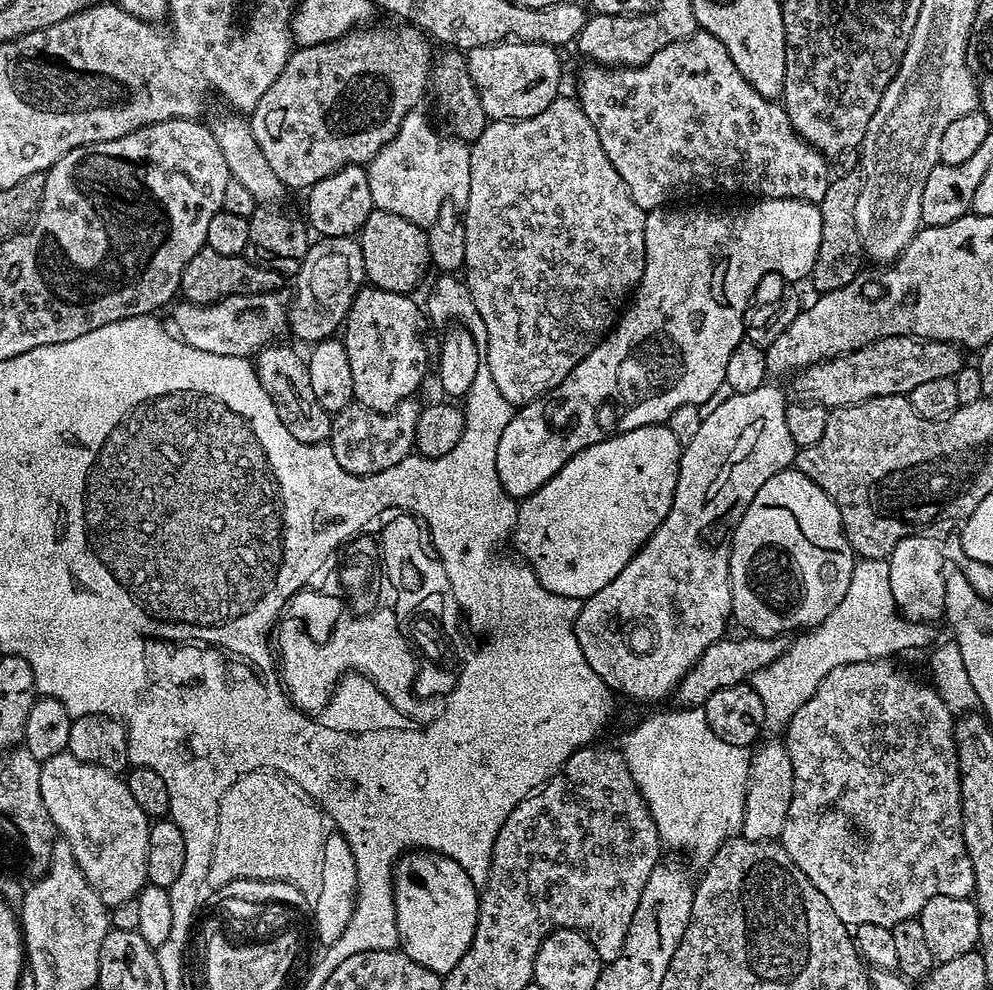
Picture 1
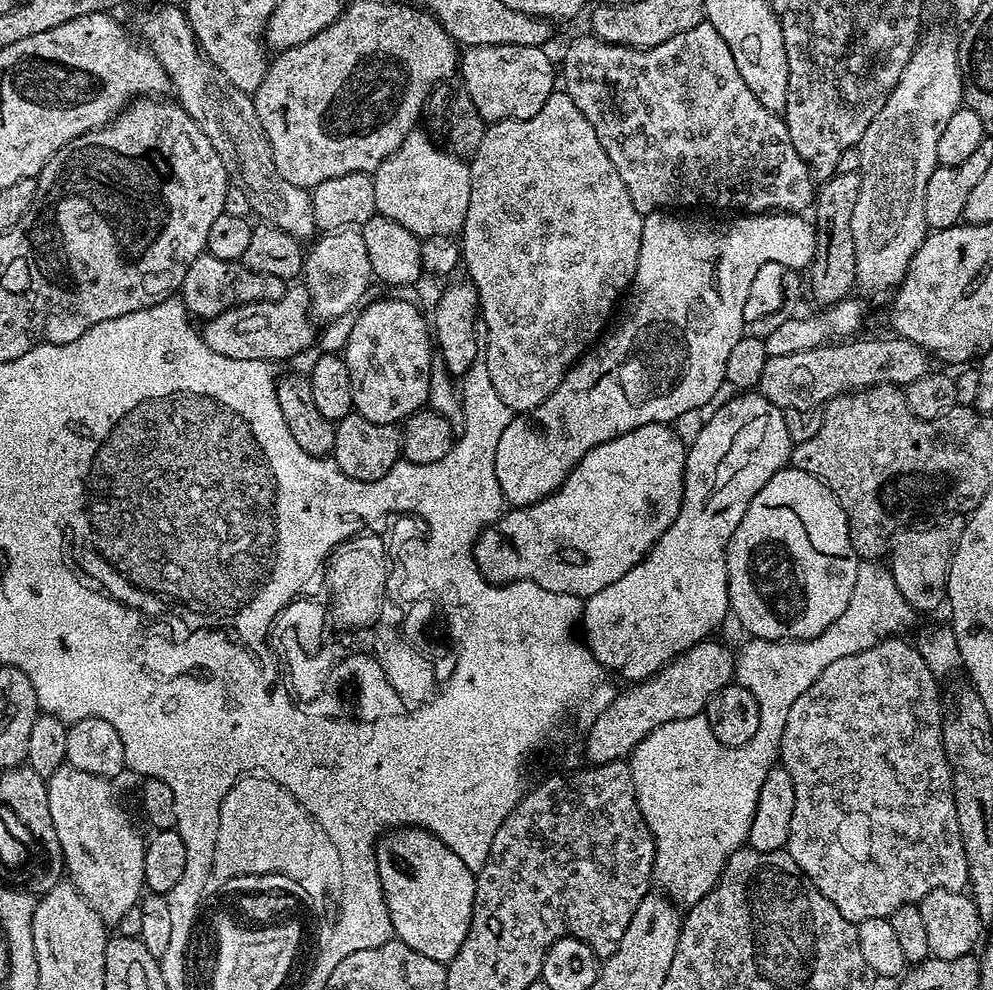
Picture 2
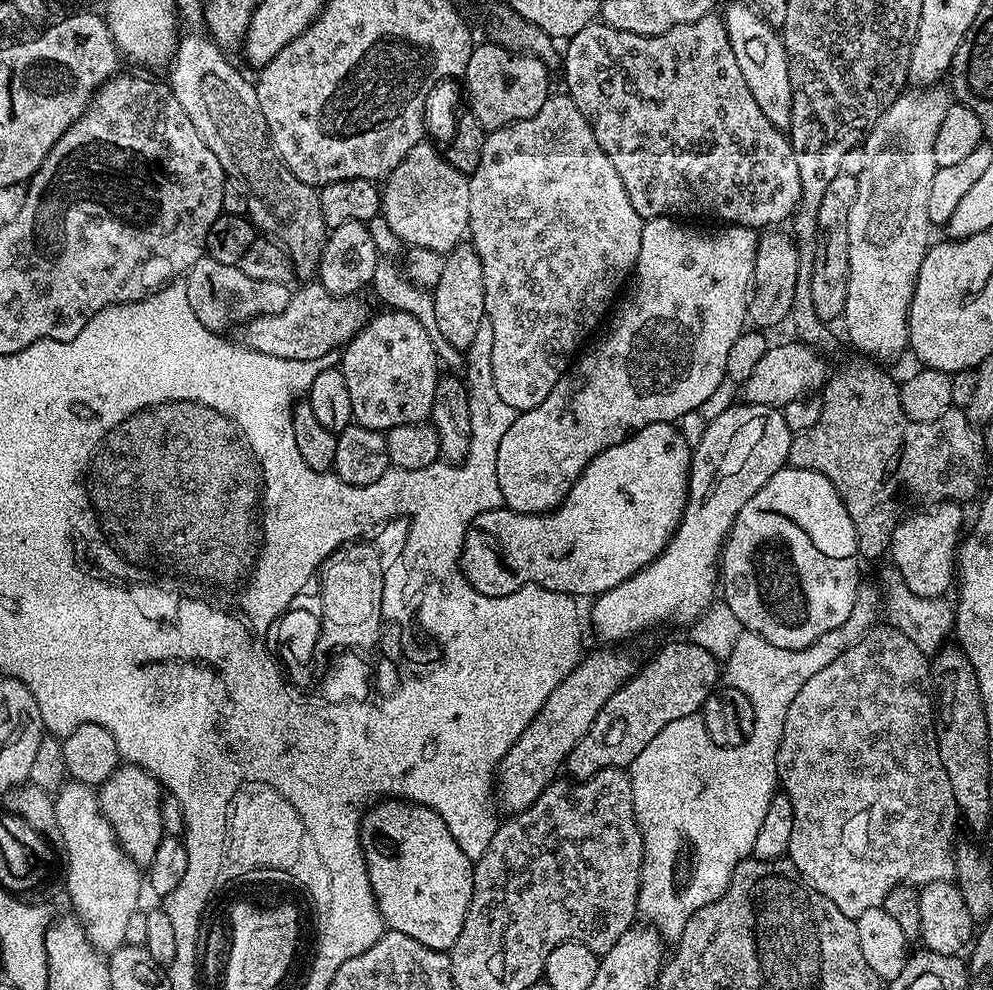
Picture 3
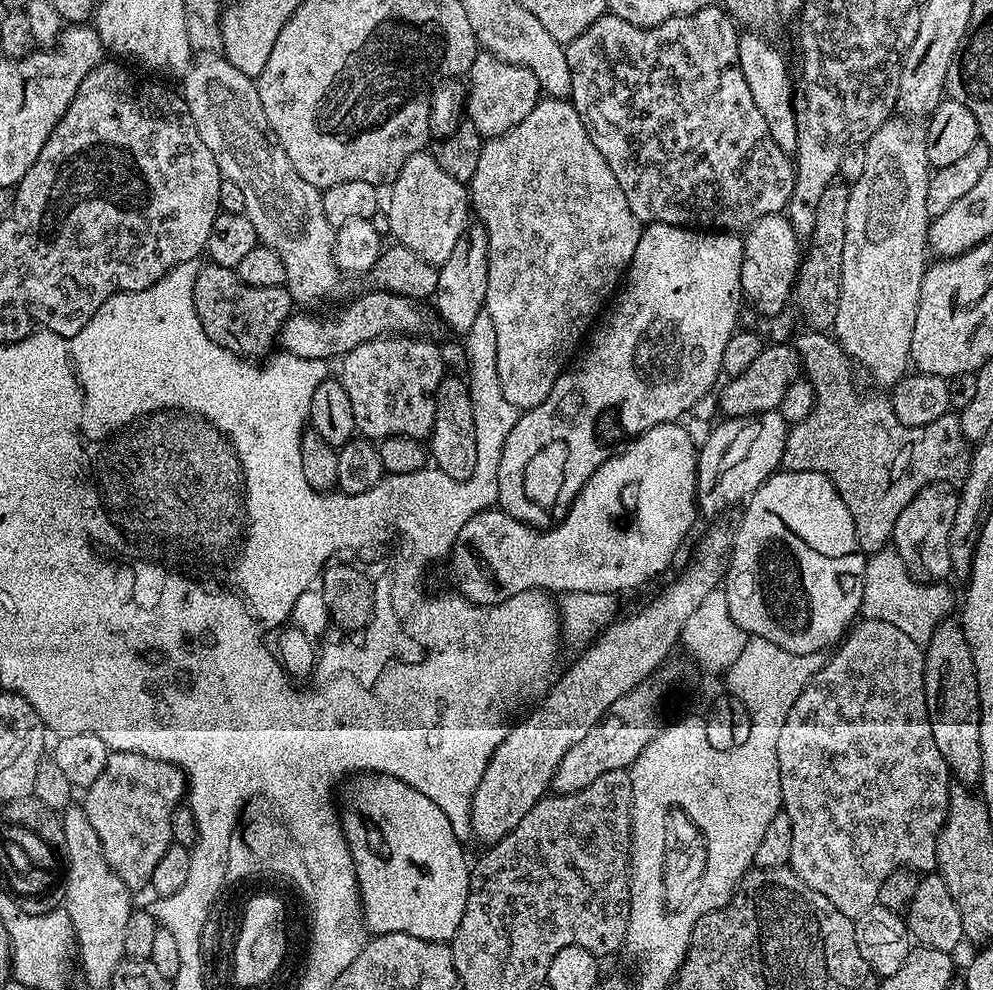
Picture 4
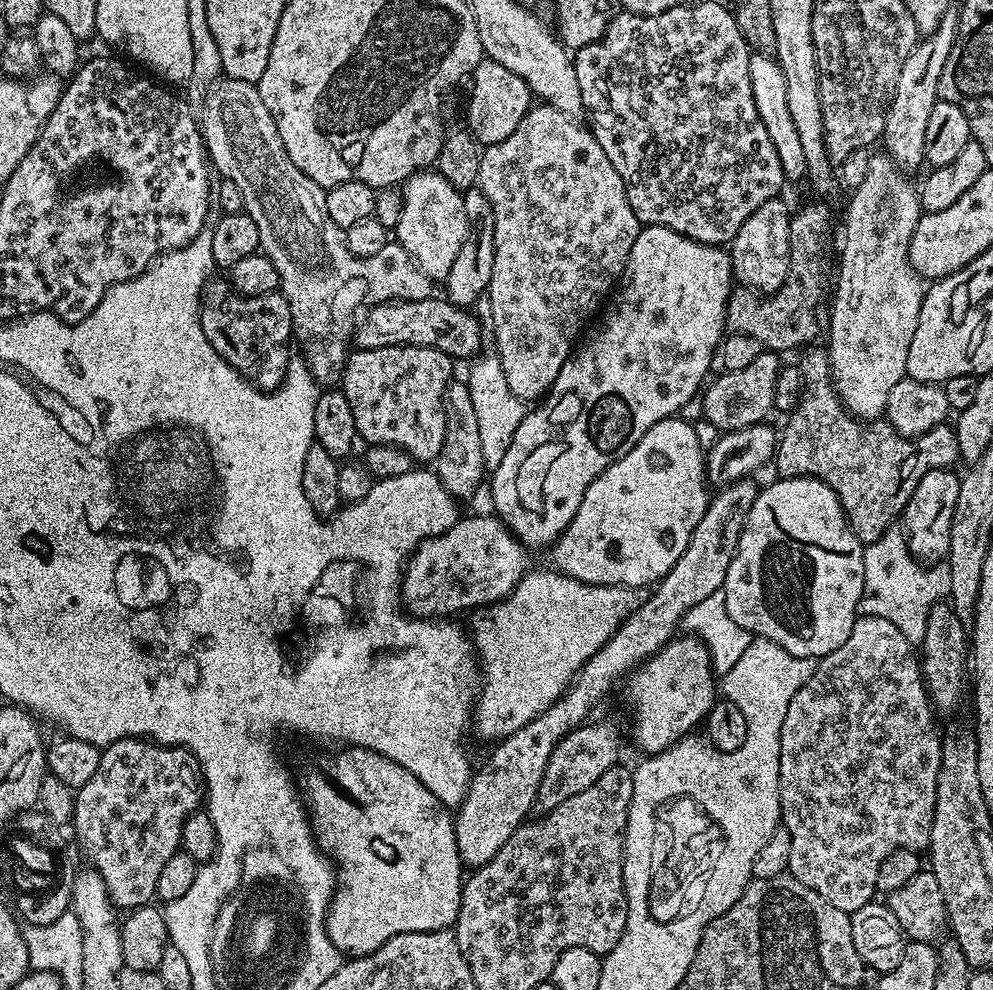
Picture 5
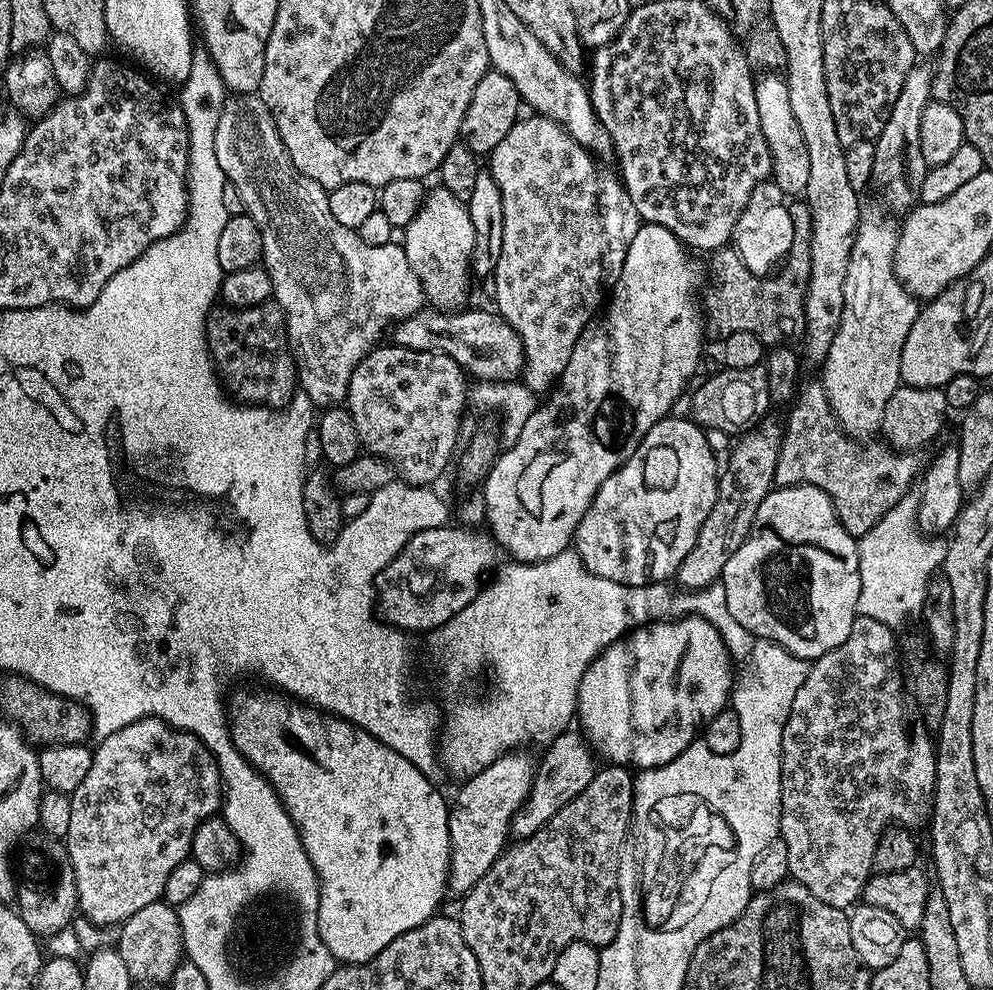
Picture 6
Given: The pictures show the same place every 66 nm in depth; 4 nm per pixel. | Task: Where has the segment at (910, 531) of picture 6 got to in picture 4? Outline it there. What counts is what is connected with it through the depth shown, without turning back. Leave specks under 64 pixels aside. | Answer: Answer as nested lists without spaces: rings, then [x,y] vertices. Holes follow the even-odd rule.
[[[885,546],[867,557],[864,565],[864,600],[860,604],[860,612],[867,619],[890,622],[890,626],[898,626],[902,634],[914,638],[914,642],[923,646],[930,642],[930,634],[934,634],[937,626],[943,620],[949,619],[957,607],[957,593],[955,596],[946,585],[944,582],[915,580],[906,570],[895,548]]]

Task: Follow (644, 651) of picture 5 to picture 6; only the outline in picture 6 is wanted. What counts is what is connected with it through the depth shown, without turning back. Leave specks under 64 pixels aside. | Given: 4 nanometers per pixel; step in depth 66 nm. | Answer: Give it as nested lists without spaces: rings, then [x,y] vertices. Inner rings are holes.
[[[772,418],[765,419],[750,432],[745,432],[733,443],[732,451],[726,457],[726,463],[716,481],[716,501],[706,514],[702,530],[694,542],[694,550],[686,554],[675,579],[680,580],[679,587],[684,590],[705,588],[717,583],[723,577],[726,562],[734,555],[734,550],[746,542],[750,526],[754,526],[754,514],[758,506],[768,497],[774,487],[774,470],[778,466],[778,450],[784,437],[784,429]],[[527,751],[508,752],[502,758],[490,762],[478,774],[467,777],[460,793],[450,804],[448,825],[452,839],[452,857],[448,867],[448,892],[463,897],[494,866],[494,862],[505,851],[510,840],[512,819],[523,806],[524,799],[532,789],[537,761],[527,756]]]

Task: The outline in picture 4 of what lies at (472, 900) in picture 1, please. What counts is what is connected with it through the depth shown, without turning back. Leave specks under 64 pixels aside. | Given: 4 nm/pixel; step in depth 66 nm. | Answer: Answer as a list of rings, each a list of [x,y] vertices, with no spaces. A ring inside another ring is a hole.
[[[381,772],[353,775],[347,784],[340,823],[344,826],[344,837],[354,862],[360,887],[360,907],[369,933],[410,934],[439,944],[451,941],[466,910],[470,860],[464,857],[465,845],[454,834],[450,818],[446,818],[446,814],[442,814],[440,807],[430,802],[422,790],[393,776],[383,776]]]

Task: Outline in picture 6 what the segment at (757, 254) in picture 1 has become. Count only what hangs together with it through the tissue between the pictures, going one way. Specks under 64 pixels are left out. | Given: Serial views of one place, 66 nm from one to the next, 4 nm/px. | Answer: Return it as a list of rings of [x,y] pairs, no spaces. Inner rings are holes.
[[[641,223],[638,234],[634,234],[634,242],[630,242],[630,250],[626,250],[626,262],[622,262],[622,274],[618,274],[618,282],[606,300],[606,307],[582,330],[578,342],[574,342],[574,354],[570,354],[570,362],[566,362],[566,370],[560,375],[554,387],[547,393],[545,404],[535,405],[530,418],[522,426],[522,434],[518,442],[507,445],[496,457],[496,464],[488,471],[488,476],[483,482],[482,491],[485,498],[487,512],[486,528],[493,540],[505,553],[508,552],[516,560],[521,560],[524,566],[537,564],[543,560],[554,558],[558,554],[569,551],[573,543],[576,528],[582,522],[594,494],[638,450],[642,438],[660,420],[671,413],[674,402],[693,383],[692,375],[700,364],[700,355],[704,352],[704,332],[706,333],[706,316],[702,311],[702,284],[700,288],[700,264],[692,260],[693,253],[689,251],[666,226]]]

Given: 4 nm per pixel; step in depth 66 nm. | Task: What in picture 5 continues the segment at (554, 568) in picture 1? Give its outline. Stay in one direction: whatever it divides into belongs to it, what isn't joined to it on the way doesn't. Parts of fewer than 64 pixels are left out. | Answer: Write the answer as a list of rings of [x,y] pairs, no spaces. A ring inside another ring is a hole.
[[[669,418],[650,426],[646,434],[622,458],[618,458],[586,490],[578,514],[566,530],[551,545],[552,560],[557,569],[573,576],[578,582],[643,588],[655,586],[671,570],[674,562],[682,558],[694,526],[702,522],[710,499],[710,485],[706,475],[706,449],[698,442],[692,424],[679,418]],[[489,514],[457,519],[450,530],[430,535],[421,541],[408,557],[398,585],[403,607],[411,615],[421,618],[448,618],[456,614],[452,612],[467,613],[469,610],[498,604],[514,591],[516,583],[529,571],[528,555],[529,549],[500,521],[499,516]]]

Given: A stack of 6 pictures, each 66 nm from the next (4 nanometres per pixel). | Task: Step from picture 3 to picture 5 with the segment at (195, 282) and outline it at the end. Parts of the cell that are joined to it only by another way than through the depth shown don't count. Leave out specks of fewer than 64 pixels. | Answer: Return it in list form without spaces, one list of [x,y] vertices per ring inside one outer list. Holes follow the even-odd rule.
[[[213,278],[200,296],[200,321],[206,342],[218,350],[230,367],[252,381],[261,392],[278,388],[288,372],[288,343],[293,343],[290,306],[278,290],[270,294],[243,296],[232,289],[227,279]]]

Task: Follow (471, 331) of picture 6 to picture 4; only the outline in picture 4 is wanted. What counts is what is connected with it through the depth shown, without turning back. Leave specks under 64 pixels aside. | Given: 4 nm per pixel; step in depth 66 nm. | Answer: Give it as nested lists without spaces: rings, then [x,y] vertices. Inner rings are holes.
[[[375,291],[362,293],[357,300],[342,305],[337,312],[332,312],[329,316],[315,316],[312,313],[315,311],[312,310],[297,311],[281,326],[279,347],[298,358],[331,361],[332,356],[343,358],[347,352],[354,350],[354,346],[377,340],[379,336],[420,338],[438,324],[437,317],[431,311],[428,313],[423,303],[414,302],[409,296],[399,296],[393,292]]]

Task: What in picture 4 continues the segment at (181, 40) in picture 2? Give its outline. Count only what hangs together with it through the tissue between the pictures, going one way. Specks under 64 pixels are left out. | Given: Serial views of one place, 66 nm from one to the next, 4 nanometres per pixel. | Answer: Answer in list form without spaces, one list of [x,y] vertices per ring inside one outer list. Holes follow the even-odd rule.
[[[212,54],[197,59],[182,77],[182,84],[186,106],[198,126],[198,134],[202,134],[202,142],[206,142],[210,154],[214,154],[214,162],[218,162],[221,177],[236,183],[246,197],[243,213],[254,222],[257,241],[282,258],[282,266],[286,266],[286,287],[293,301],[300,306],[316,306],[312,304],[326,299],[342,278],[335,260],[336,229],[326,222],[326,210],[322,210],[323,191],[310,186],[310,182],[294,170],[290,158],[286,158],[286,150],[282,150],[270,122],[266,122],[266,110],[262,110],[262,98],[258,98],[253,77],[242,74],[242,70],[230,66],[228,60]]]

